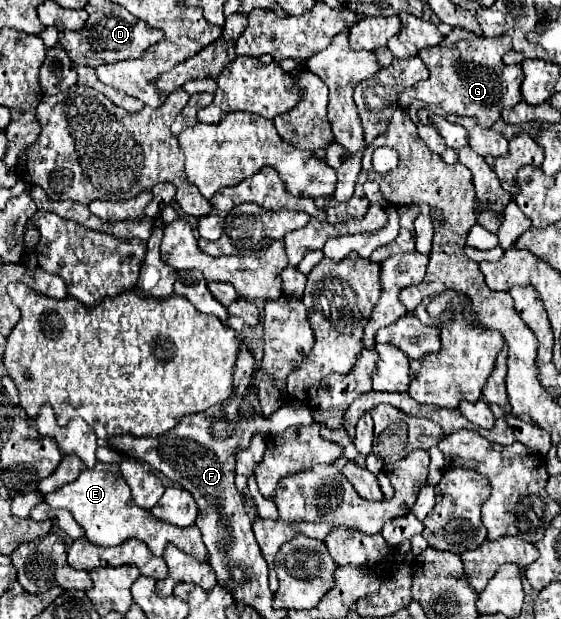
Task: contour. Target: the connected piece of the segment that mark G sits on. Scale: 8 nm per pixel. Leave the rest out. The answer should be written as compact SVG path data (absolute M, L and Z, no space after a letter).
M451 34L451 40L445 36L437 46L423 48L419 52L431 74L425 82L417 82L399 94L399 108L409 108L415 100L421 100L425 104L441 106L445 112L451 114L473 116L483 128L491 128L501 118L503 108L515 106L521 100L521 66L505 66L501 62L501 56L511 50L511 38L483 38L469 34L455 46L453 36L455 34Z

